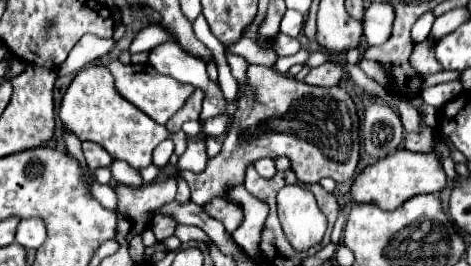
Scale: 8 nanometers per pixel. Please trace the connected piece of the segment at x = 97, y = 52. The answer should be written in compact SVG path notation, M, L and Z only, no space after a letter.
M83 35L79 39L79 43L71 49L69 57L65 59L65 63L59 67L59 75L71 75L75 71L81 71L85 65L89 65L91 61L103 57L105 53L109 53L115 47L113 39L101 39L97 35Z

